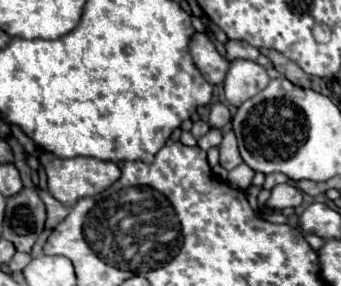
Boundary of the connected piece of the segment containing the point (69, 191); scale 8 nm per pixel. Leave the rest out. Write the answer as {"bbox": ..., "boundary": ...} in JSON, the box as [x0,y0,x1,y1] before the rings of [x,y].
{"bbox":[40,153,120,207],"boundary":[[[44,153],[40,157],[40,163],[44,165],[46,175],[48,175],[48,193],[54,199],[58,199],[60,203],[64,203],[66,207],[72,207],[82,197],[90,197],[90,195],[102,193],[104,189],[108,189],[120,177],[120,169],[118,169],[116,163],[112,163],[112,161],[100,161],[100,159],[92,159],[92,157],[60,159],[56,155]]]}

